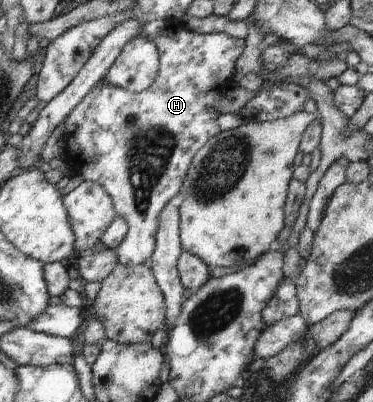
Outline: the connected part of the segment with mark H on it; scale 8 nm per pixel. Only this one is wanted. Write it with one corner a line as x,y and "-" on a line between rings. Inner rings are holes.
159,19
145,23
142,28
143,30
137,37
148,38
150,41
153,41
160,50
161,66
160,74
156,78
156,83
143,92
134,93
130,90
122,89
121,87
111,84
107,79
101,80
101,82
97,83
96,87
89,92
83,100
81,100
79,106
65,119
65,130
62,135
64,142
67,145
63,156
64,162
67,162
68,160
68,153
78,154
79,158
83,159
81,161
79,172
79,174
83,176
83,181
93,181
101,185
112,196
118,216
123,217
129,225
125,240
123,240
115,250
118,254
118,262
126,265
143,264
143,262
147,262
149,258
152,258
153,253
156,251
161,213
164,211
165,207
169,206
169,202
181,192
181,189
184,187
185,179
188,178
188,170
192,167
197,153
207,144
207,142
209,142
211,137
217,136
223,131
217,124
217,119
222,115
219,113
219,110
217,110
217,106
219,106
219,102
221,102
221,98
223,98
224,91
235,85
235,82
233,81
233,76
235,76
233,67
235,60
241,58
243,48
245,48
245,39
237,39
224,33
199,34
197,32
191,32
191,30
187,30
187,28
183,26
180,19

